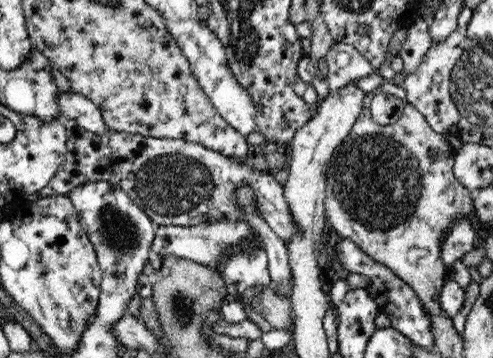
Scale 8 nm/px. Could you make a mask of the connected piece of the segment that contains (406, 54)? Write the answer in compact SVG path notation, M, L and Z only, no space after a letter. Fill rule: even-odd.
M422 19L416 20L408 28L408 31L410 31L408 40L404 42L404 46L402 46L402 50L399 54L403 62L402 72L406 77L415 72L424 53L428 52L428 49L432 47L427 28L428 24Z

